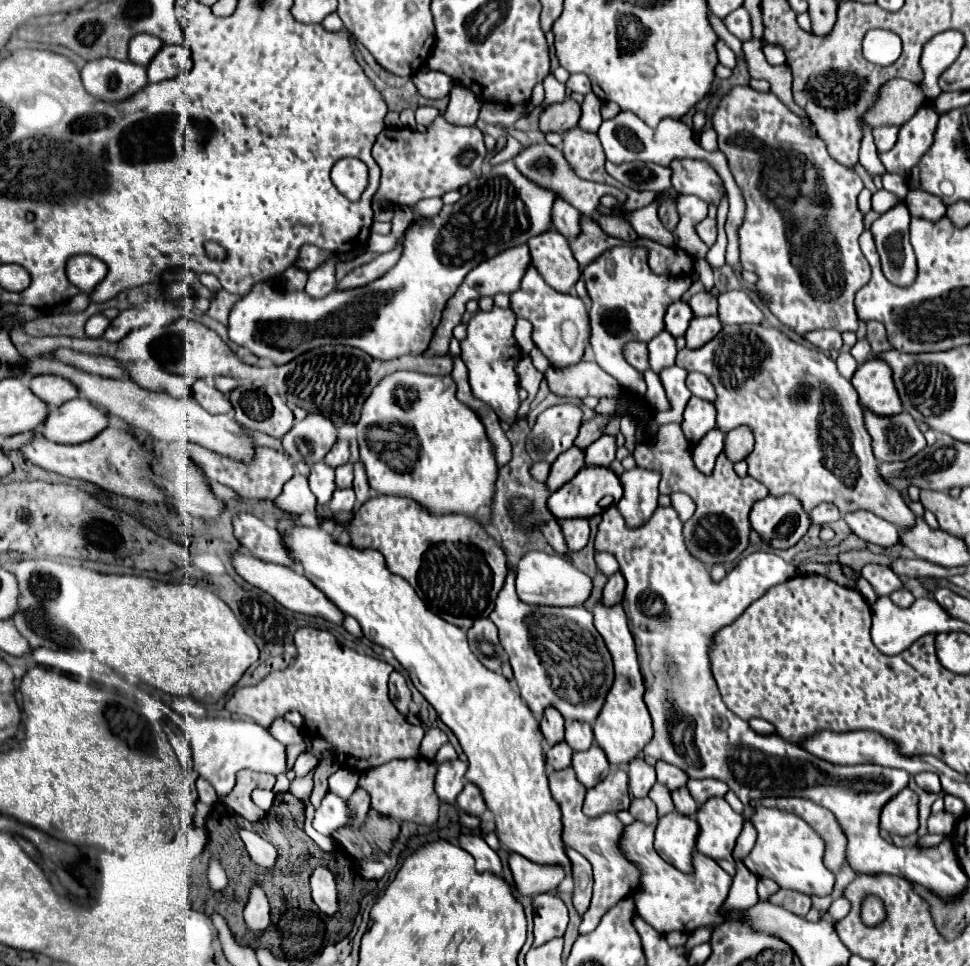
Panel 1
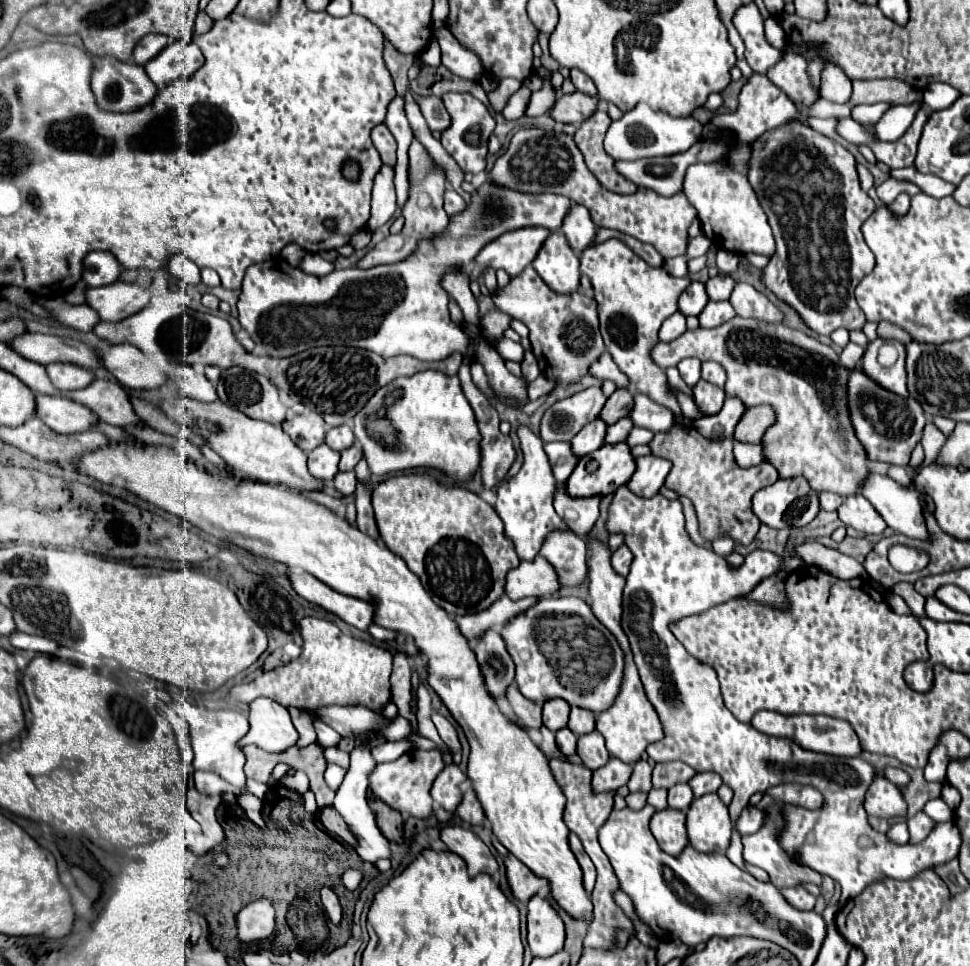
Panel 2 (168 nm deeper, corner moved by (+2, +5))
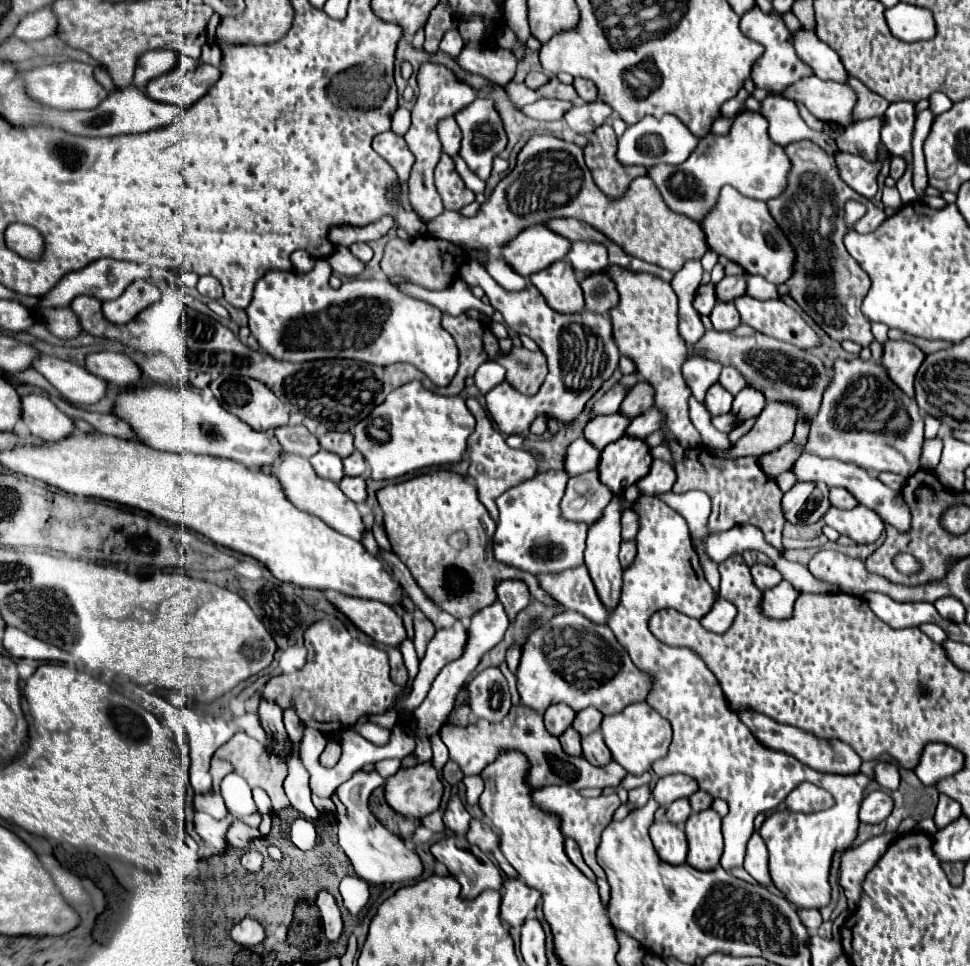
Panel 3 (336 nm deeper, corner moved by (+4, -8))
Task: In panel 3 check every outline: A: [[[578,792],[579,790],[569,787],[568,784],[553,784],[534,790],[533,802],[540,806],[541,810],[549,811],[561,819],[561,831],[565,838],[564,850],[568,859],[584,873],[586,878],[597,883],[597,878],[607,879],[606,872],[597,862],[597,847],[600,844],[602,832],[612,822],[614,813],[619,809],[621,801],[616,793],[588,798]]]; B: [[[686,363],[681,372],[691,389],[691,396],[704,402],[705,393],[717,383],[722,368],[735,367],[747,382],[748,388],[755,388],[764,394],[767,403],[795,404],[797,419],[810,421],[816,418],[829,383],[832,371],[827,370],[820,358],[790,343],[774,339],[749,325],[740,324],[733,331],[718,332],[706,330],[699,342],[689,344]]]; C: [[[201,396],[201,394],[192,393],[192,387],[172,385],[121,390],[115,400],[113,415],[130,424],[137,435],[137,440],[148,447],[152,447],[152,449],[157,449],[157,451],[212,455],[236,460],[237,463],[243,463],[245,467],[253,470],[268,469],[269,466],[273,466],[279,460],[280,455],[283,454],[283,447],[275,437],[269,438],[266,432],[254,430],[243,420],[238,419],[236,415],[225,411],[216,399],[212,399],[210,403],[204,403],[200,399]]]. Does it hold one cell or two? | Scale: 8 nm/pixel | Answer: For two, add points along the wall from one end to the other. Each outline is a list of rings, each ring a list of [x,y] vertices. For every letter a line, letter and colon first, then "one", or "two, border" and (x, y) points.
A: two, border (565, 838), (569, 837), (576, 843), (583, 861), (596, 878)
B: two, border (686, 361), (693, 356), (702, 356), (713, 359), (722, 367)
C: one

